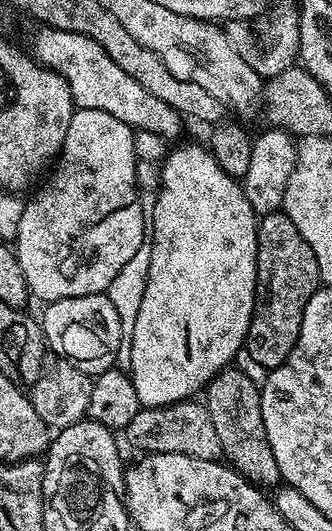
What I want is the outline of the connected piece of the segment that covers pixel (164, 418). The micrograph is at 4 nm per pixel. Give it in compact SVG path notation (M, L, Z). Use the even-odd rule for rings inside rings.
M200 401L171 403L165 407L141 407L138 413L134 413L134 421L122 428L122 435L140 453L186 453L186 457L219 460L222 456L222 441L218 441L218 429L214 429L214 421L210 421L207 406L203 402L196 402Z

